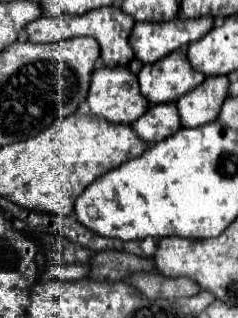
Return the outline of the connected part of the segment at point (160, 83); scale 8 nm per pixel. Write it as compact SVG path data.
M184 50L172 52L156 64L146 64L138 72L140 92L150 104L176 102L180 96L202 84L204 78L206 76L202 76L202 72L194 72L194 68L190 68Z

